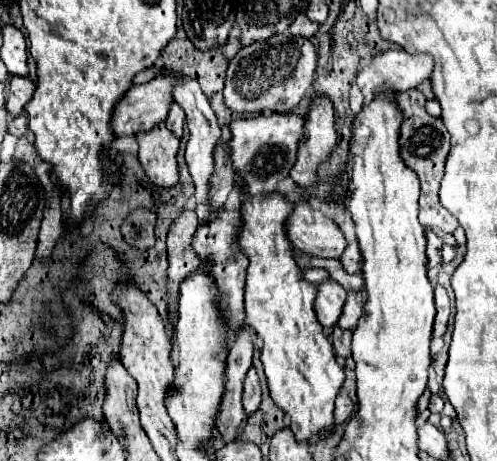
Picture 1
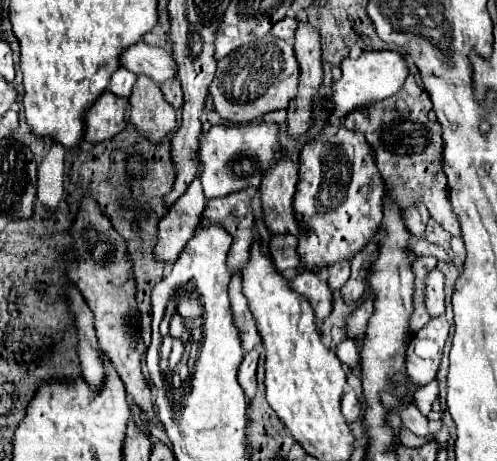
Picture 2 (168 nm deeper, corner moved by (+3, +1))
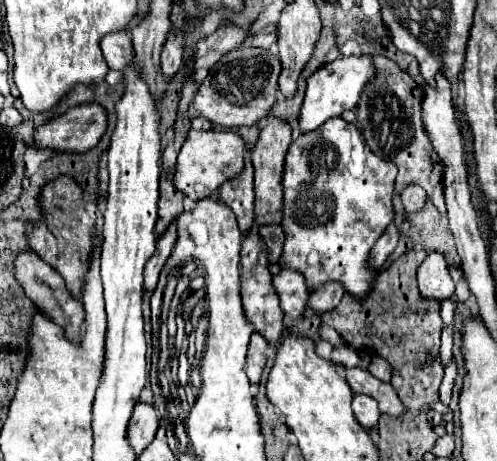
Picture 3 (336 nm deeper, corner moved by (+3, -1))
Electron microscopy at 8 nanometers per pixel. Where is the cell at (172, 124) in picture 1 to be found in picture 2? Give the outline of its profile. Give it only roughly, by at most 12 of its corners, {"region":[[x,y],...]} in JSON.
{"region":[[164,82],[162,94],[172,108],[184,106],[180,82]]}

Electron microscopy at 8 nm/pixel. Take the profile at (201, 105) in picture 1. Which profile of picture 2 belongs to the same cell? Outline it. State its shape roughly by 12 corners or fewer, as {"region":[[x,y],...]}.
{"region":[[146,42],[130,46],[120,62],[158,86],[178,76],[174,56]]}

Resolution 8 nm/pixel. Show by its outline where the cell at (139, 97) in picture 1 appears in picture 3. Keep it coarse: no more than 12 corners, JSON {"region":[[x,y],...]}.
{"region":[[68,108],[34,132],[34,146],[86,152],[106,132],[106,112]]}

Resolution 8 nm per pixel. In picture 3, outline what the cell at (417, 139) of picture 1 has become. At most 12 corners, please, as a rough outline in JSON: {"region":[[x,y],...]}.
{"region":[[384,56],[344,120],[446,214],[424,88]]}

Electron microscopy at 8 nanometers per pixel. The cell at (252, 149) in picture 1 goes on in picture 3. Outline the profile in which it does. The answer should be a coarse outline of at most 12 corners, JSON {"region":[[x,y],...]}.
{"region":[[190,128],[172,184],[190,200],[238,176],[246,146],[230,130]]}

